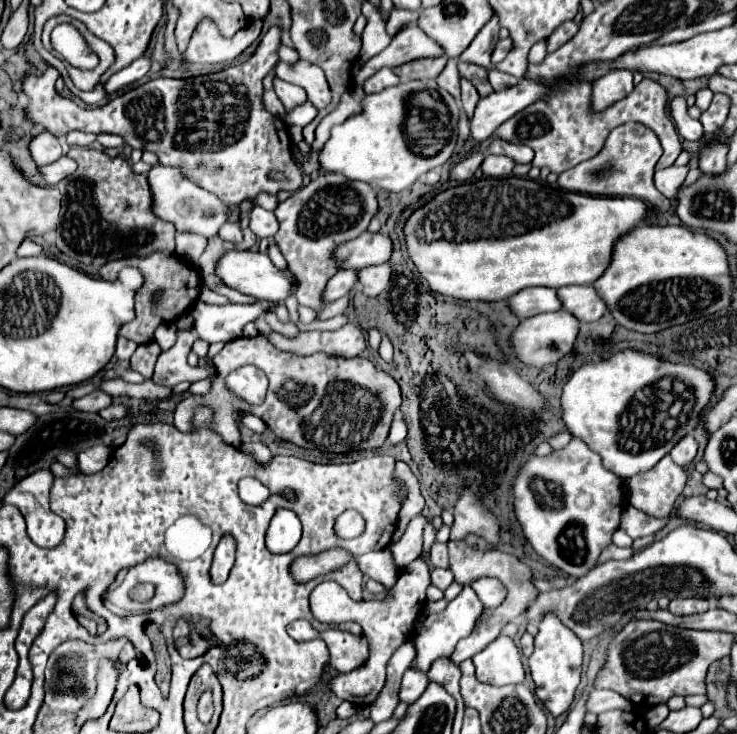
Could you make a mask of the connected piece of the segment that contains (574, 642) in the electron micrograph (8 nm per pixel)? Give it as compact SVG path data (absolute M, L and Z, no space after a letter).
M547 614L539 624L539 634L535 636L535 650L529 656L529 670L535 682L535 694L543 702L543 706L559 716L563 714L581 682L581 664L583 664L583 646L581 640L559 622L557 616Z

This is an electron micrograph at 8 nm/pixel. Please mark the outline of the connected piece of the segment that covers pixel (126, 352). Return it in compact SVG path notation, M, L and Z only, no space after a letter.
M119 336L115 358L117 358L117 360L129 360L129 358L131 358L131 354L135 352L135 348L137 348L137 344L135 344L135 342L131 342L131 340L127 340L127 338Z

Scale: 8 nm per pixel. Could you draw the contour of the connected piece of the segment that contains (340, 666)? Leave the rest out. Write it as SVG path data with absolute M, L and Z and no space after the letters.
M325 630L321 632L321 638L329 644L329 654L333 656L331 668L341 674L363 666L369 656L365 636L351 636L349 632L341 630Z

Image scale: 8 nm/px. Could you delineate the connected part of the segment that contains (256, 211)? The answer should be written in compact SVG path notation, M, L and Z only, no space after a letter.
M255 206L249 214L249 230L257 236L257 238L273 238L277 232L279 224L273 212L263 210L259 206Z

